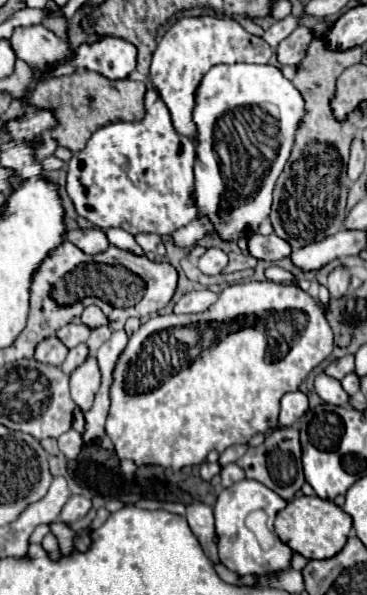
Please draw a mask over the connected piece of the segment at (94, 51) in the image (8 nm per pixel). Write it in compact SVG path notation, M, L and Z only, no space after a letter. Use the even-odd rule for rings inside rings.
M105 35L95 43L79 45L73 63L47 69L45 73L41 73L41 81L61 77L77 69L91 69L105 75L107 79L127 79L129 73L135 71L135 65L137 65L137 49L121 37Z

